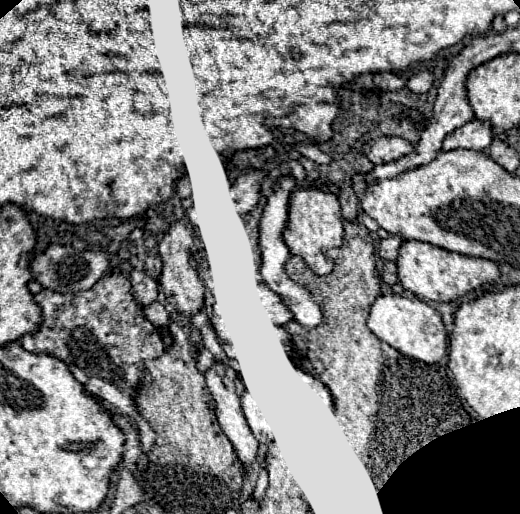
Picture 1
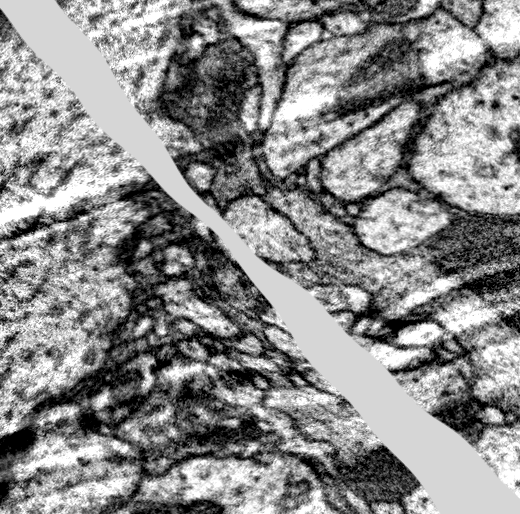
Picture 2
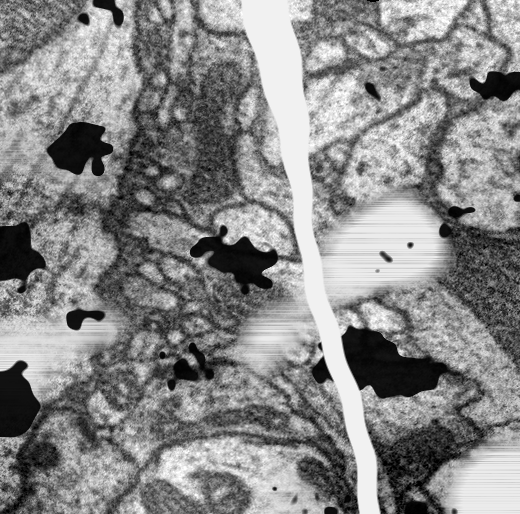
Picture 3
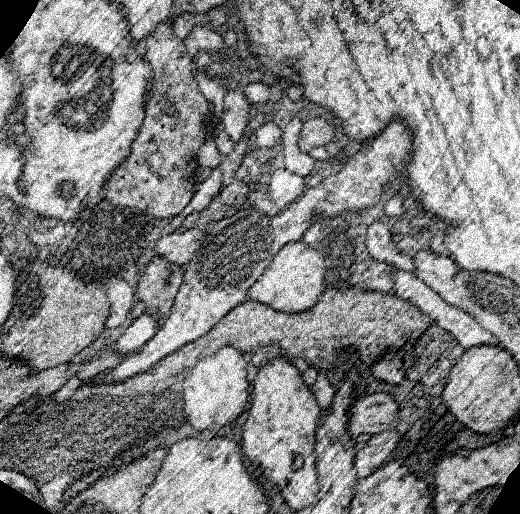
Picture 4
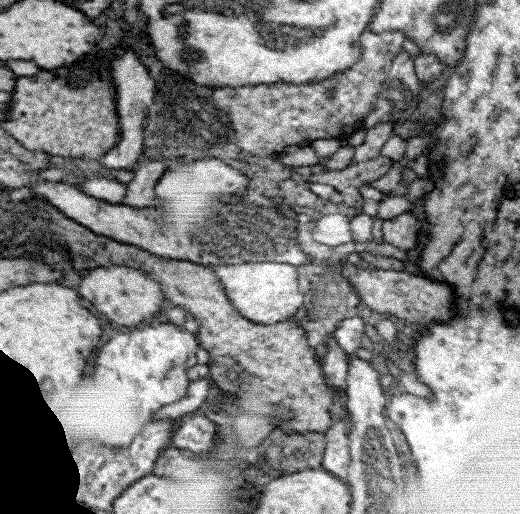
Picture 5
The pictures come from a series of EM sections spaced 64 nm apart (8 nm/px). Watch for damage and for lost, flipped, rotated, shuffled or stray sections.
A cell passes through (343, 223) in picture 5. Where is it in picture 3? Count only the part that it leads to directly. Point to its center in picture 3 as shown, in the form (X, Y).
(179, 272)

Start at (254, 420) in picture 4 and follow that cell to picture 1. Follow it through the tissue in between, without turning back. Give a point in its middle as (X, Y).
(424, 270)

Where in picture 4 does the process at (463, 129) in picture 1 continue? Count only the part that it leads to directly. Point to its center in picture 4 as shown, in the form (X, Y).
(375, 414)

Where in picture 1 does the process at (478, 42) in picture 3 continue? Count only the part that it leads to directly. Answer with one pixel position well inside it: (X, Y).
(463, 202)

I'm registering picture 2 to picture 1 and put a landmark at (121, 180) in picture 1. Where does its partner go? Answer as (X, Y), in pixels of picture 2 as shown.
(98, 311)

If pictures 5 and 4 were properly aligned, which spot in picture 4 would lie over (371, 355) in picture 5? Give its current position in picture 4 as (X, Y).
(411, 239)

